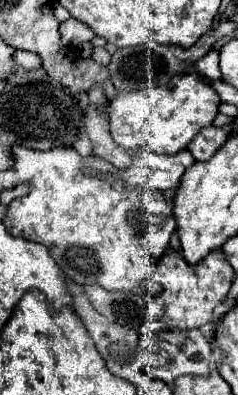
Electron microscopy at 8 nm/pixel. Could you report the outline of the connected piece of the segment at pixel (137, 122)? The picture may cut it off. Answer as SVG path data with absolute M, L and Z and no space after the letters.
M199 73L173 77L173 87L139 89L117 95L111 101L111 137L123 149L149 147L155 153L175 155L203 129L209 127L219 113L219 95Z

